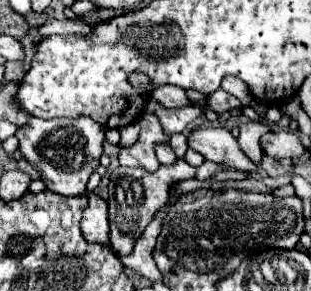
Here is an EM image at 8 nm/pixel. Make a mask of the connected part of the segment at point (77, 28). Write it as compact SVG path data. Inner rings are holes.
M47 20L43 22L41 26L37 26L37 38L35 38L35 44L51 34L89 34L89 26L87 24L81 24L81 22L73 22L73 20Z

